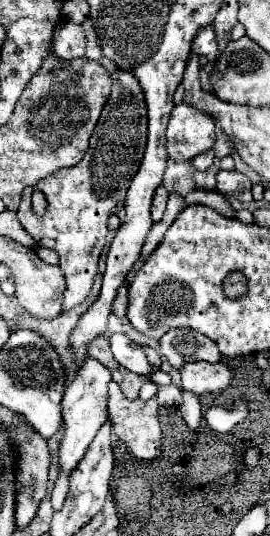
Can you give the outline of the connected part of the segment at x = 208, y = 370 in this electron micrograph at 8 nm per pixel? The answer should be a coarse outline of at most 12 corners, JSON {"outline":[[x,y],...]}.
{"outline":[[187,363],[185,391],[219,395],[231,385],[225,363]]}

